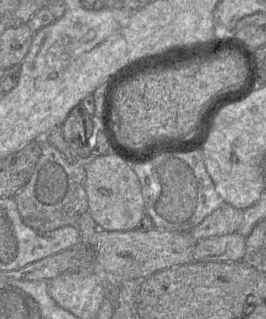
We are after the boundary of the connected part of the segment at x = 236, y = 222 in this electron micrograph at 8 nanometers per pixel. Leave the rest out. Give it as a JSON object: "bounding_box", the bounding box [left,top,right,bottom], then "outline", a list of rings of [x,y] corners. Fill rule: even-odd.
{"bounding_box":[188,203,243,240],"outline":[[[223,203],[188,232],[195,240],[235,233],[242,225],[243,211]]]}

